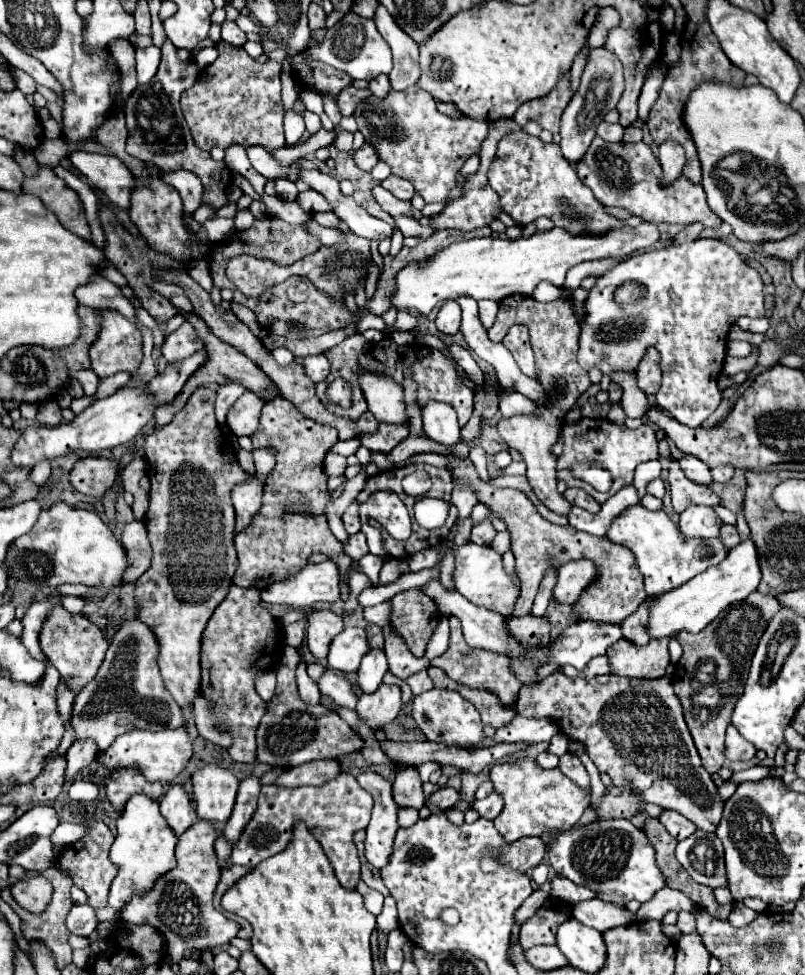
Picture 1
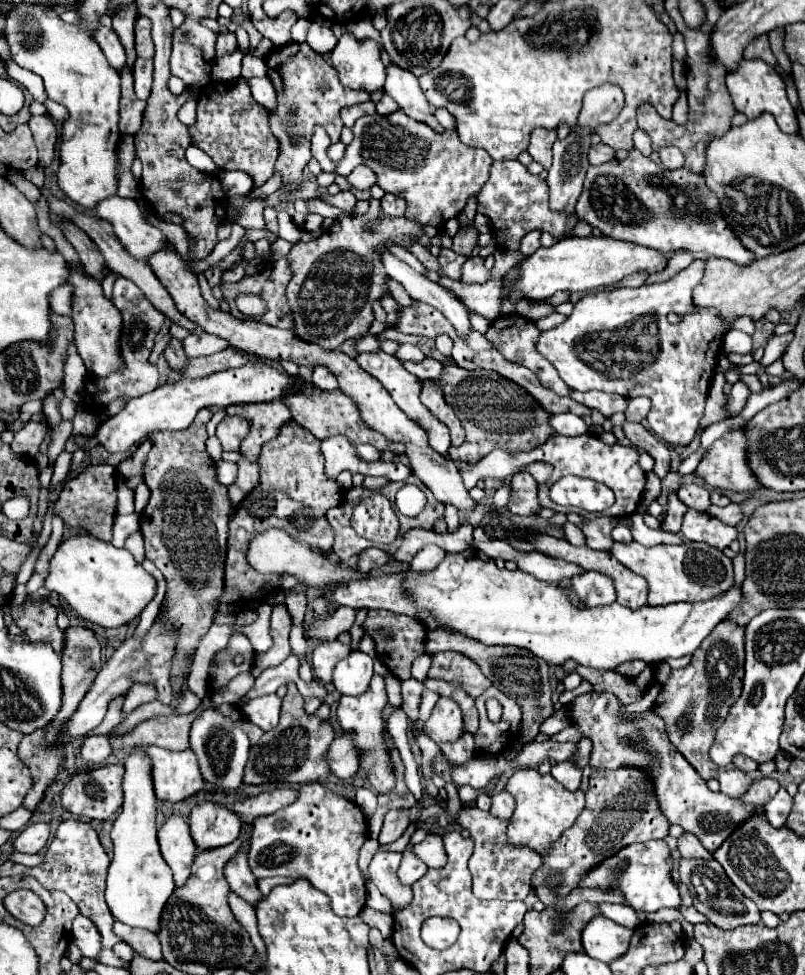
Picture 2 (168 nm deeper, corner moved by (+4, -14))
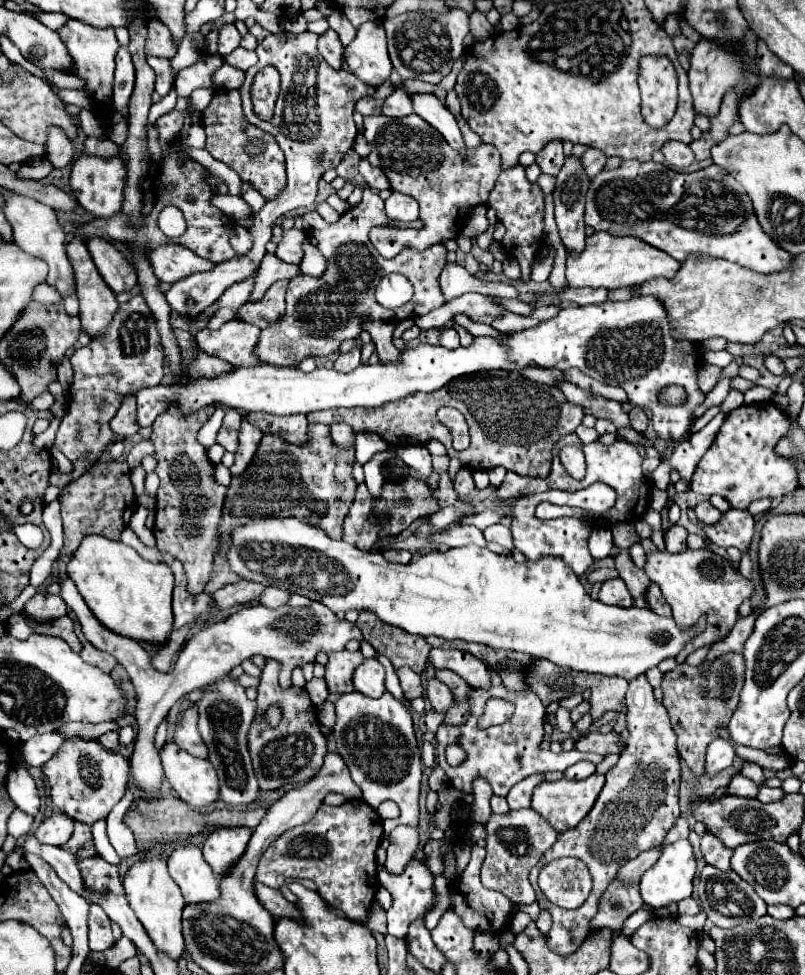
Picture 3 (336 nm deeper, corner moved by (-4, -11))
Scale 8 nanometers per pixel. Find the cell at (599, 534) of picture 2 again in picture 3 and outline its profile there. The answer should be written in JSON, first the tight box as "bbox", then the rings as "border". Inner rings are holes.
{"bbox":[614,546,650,606],"border":[[[616,546],[616,554],[614,554],[614,564],[616,564],[616,570],[620,572],[620,578],[626,582],[632,598],[634,598],[634,604],[636,606],[646,606],[646,600],[644,600],[644,590],[648,588],[650,580],[646,576],[646,572],[642,568],[638,568],[628,550],[626,548],[620,548]]]}

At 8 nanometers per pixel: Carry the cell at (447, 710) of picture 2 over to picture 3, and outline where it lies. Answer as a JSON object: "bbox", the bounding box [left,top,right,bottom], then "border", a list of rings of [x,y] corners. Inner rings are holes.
{"bbox":[426,680,454,712],"border":[[[430,680],[426,688],[426,696],[436,712],[448,712],[454,706],[454,696],[450,696],[450,688],[442,684],[440,680]]]}

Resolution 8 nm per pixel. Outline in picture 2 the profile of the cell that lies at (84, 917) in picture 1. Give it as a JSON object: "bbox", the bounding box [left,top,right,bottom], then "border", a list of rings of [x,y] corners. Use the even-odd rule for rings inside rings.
{"bbox":[72,915,102,959],"border":[[[78,915],[72,925],[72,941],[78,945],[78,949],[84,953],[84,957],[96,959],[96,955],[102,949],[102,937],[98,933],[98,927],[84,915]]]}

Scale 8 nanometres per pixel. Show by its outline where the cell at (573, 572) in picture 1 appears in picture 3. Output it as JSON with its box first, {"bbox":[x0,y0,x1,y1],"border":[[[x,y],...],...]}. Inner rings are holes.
{"bbox":[598,578,634,606],"border":[[[612,578],[612,580],[604,580],[602,582],[602,588],[600,588],[600,594],[598,598],[606,604],[616,604],[616,606],[632,606],[634,600],[624,584],[622,578]]]}

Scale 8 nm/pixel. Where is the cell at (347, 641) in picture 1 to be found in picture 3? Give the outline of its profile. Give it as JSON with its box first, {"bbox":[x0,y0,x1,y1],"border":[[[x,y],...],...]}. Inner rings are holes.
{"bbox":[354,658,384,698],"border":[[[366,658],[354,670],[354,688],[366,696],[378,698],[382,696],[384,688],[384,666],[376,658]]]}

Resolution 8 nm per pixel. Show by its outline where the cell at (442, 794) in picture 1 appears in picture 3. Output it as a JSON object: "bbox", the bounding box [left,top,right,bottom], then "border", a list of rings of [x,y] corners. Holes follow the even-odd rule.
{"bbox":[482,808,556,904],"border":[[[532,808],[492,814],[486,822],[486,860],[482,864],[482,884],[490,890],[502,892],[514,904],[532,904],[536,900],[534,888],[528,880],[530,870],[538,864],[542,854],[556,842],[556,832]],[[500,830],[500,834],[496,834]]]}

